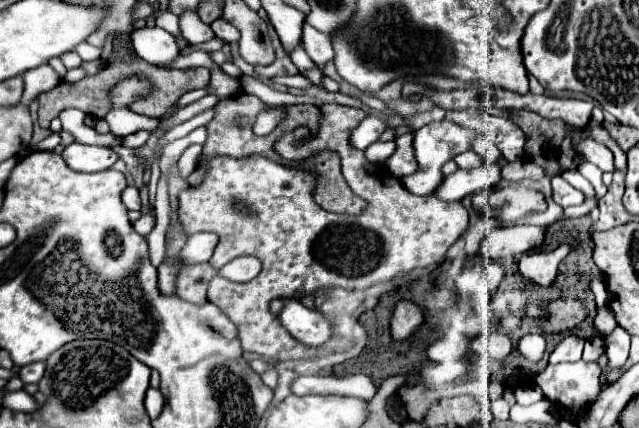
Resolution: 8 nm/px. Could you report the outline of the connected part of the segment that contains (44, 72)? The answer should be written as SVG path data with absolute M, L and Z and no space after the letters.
M41 64L41 68L33 68L29 72L23 74L24 91L21 102L25 106L29 106L29 102L33 98L37 98L41 92L55 88L59 84L59 74L49 66L49 64Z

